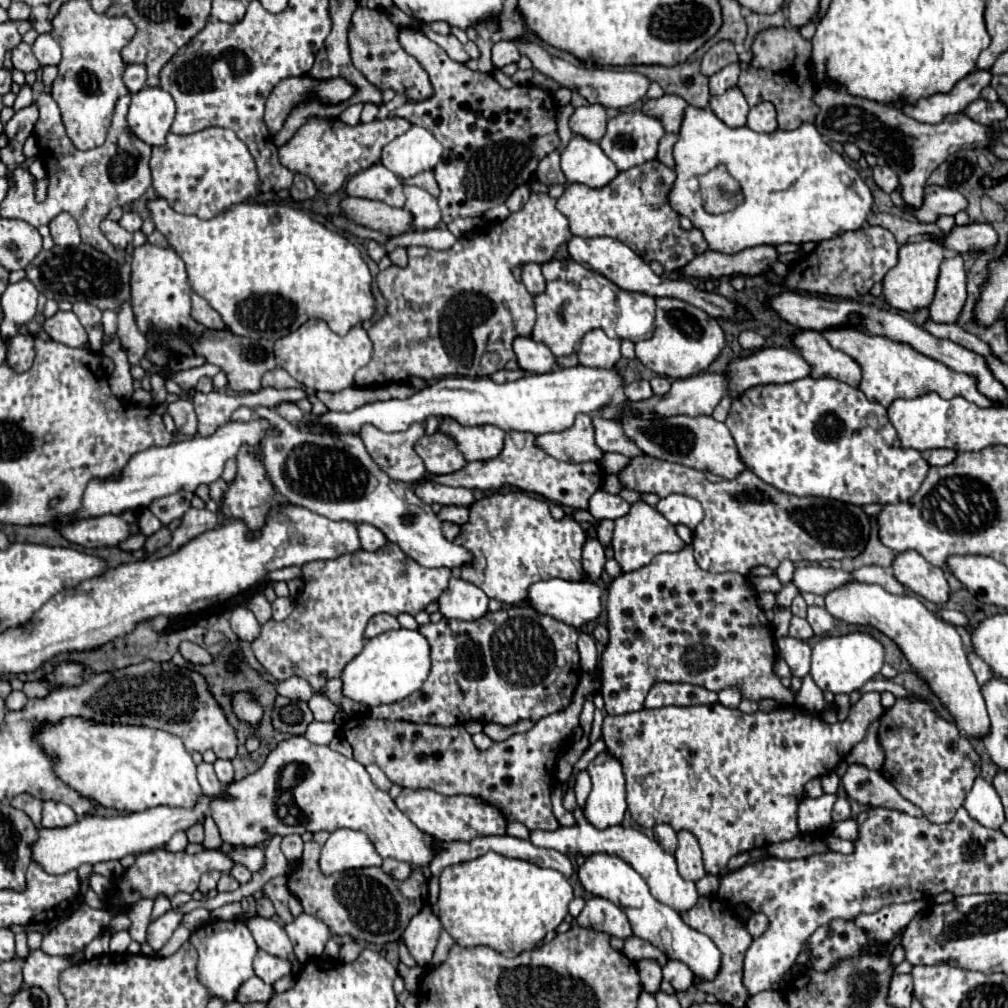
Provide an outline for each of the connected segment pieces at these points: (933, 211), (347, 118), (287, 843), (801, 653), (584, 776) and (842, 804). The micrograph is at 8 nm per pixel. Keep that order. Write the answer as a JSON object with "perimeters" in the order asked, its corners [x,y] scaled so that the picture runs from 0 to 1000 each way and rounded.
{"perimeters":[[[[918,185],[916,202],[908,206],[906,212],[912,220],[928,220],[930,214],[934,212],[947,214],[957,206],[959,206],[959,196],[955,192],[934,185]]],[[[350,103],[350,105],[346,105],[346,107],[342,107],[342,109],[338,111],[336,119],[340,119],[342,123],[352,125],[352,123],[356,121],[356,113],[358,113],[358,109],[360,109],[360,103]]],[[[289,827],[289,829],[283,829],[281,831],[281,837],[279,837],[279,843],[283,847],[283,851],[287,855],[297,855],[299,853],[299,845],[301,845],[301,833],[297,827]]],[[[779,631],[779,633],[771,633],[769,635],[769,647],[779,653],[779,657],[785,663],[785,671],[791,673],[799,673],[803,669],[803,661],[805,661],[805,643],[801,637]]],[[[576,766],[576,768],[572,770],[572,776],[570,776],[570,790],[572,790],[574,802],[580,800],[580,794],[582,794],[582,790],[584,790],[584,786],[586,786],[584,768],[582,768],[582,766]]],[[[830,792],[828,796],[828,802],[826,802],[826,813],[828,815],[834,815],[834,813],[840,813],[844,810],[844,798],[840,792]]]]}

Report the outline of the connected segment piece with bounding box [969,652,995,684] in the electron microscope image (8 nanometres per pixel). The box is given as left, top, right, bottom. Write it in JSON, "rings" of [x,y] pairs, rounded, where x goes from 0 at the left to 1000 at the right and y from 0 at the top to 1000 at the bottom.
{"rings":[[[961,647],[961,657],[963,657],[963,663],[965,663],[965,667],[967,667],[971,679],[979,679],[981,675],[987,673],[987,669],[983,667],[983,663],[981,663],[971,651],[967,651],[965,647]]]}

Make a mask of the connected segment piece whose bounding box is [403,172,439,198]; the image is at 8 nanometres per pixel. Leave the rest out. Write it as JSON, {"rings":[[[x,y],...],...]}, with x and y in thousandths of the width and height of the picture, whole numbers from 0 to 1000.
{"rings":[[[418,171],[418,173],[410,175],[408,179],[400,179],[400,183],[410,183],[410,185],[416,185],[416,187],[422,187],[432,196],[436,194],[436,185],[434,185],[434,179],[432,179],[430,171]]]}

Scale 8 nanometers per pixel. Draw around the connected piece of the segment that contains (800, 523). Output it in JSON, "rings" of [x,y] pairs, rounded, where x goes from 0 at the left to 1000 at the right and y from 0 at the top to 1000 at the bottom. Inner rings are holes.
{"rings":[[[632,452],[612,472],[620,484],[630,488],[650,488],[654,494],[680,490],[695,498],[699,514],[695,524],[691,522],[688,528],[686,542],[691,560],[703,567],[725,565],[741,571],[751,562],[771,565],[777,556],[816,558],[850,554],[864,530],[864,514],[854,502],[811,492],[787,492],[757,478],[745,466],[729,476],[707,480],[695,466],[648,452]]]}

